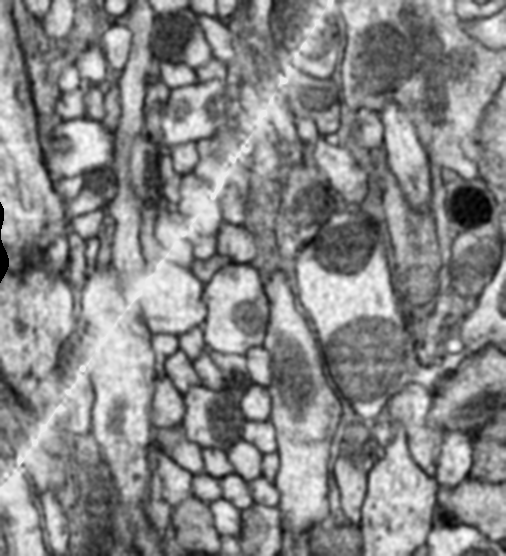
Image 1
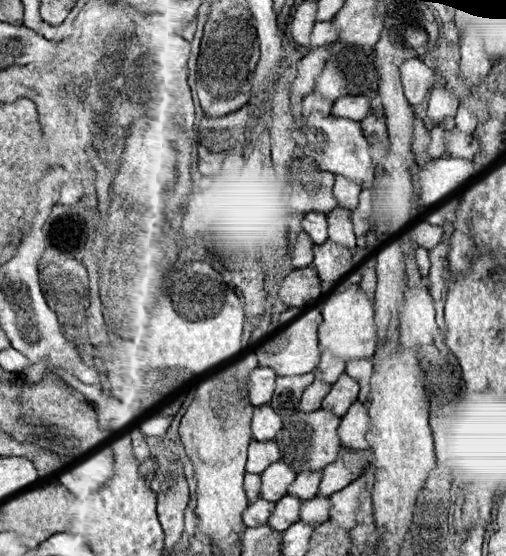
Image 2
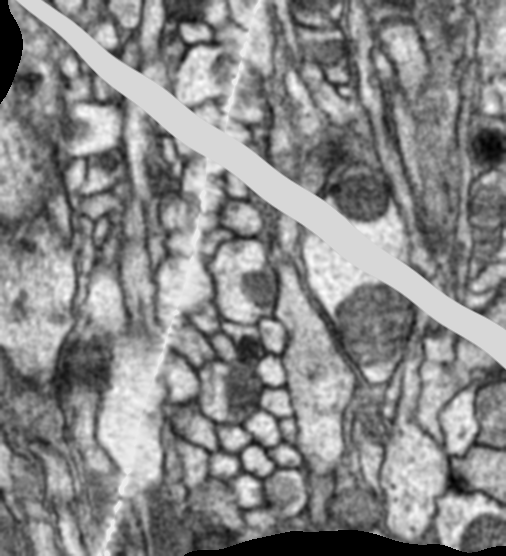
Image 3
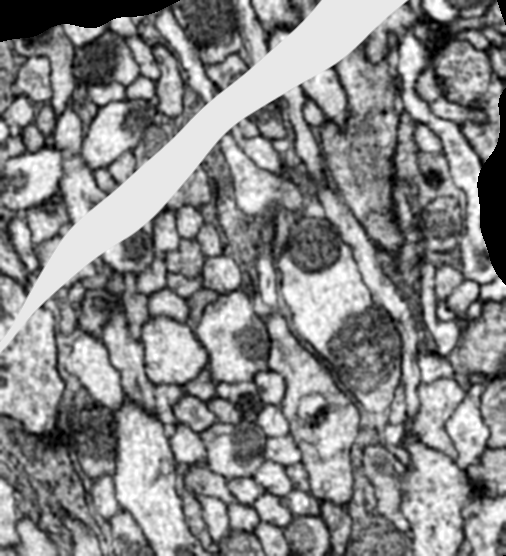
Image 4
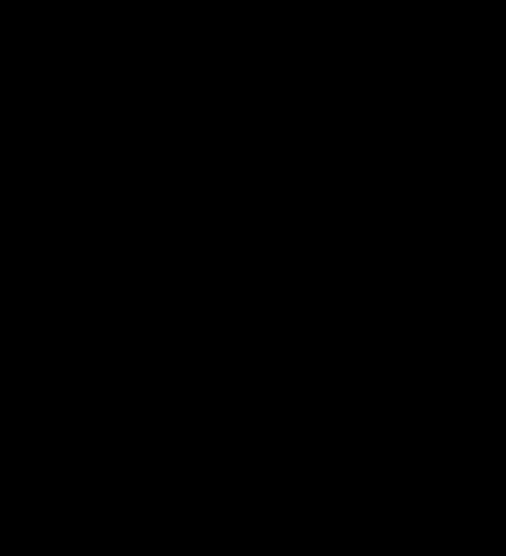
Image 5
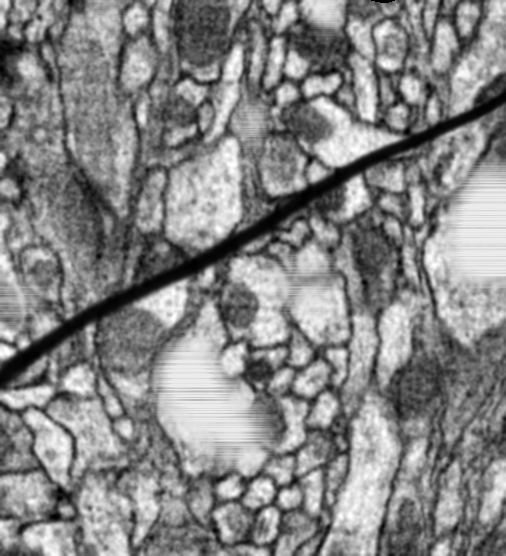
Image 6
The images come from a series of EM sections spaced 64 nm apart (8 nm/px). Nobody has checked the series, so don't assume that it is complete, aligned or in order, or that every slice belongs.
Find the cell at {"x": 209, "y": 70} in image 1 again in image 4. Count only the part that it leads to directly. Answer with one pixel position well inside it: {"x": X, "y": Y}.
{"x": 144, "y": 88}

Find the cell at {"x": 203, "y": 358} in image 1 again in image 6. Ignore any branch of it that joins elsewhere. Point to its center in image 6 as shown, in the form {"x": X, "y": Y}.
{"x": 278, "y": 382}

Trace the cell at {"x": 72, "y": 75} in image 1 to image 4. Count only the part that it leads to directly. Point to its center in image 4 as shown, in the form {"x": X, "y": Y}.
{"x": 0, "y": 130}

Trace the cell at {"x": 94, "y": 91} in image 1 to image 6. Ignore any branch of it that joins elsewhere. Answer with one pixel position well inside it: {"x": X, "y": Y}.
{"x": 395, "y": 117}

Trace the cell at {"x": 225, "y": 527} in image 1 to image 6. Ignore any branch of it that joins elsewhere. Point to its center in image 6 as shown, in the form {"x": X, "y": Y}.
{"x": 263, "y": 533}

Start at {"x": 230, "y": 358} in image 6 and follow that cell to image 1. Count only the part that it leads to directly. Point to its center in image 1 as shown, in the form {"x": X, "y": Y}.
{"x": 257, "y": 359}

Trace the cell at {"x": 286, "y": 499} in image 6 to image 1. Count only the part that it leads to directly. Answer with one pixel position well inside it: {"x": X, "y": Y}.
{"x": 207, "y": 489}

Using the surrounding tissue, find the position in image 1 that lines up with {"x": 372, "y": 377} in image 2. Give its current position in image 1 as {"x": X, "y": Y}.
{"x": 151, "y": 354}

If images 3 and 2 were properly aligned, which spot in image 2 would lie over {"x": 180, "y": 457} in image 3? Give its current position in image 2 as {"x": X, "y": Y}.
{"x": 355, "y": 500}

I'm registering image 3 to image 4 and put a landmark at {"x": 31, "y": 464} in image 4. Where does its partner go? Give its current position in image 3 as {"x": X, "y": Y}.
{"x": 17, "y": 394}

